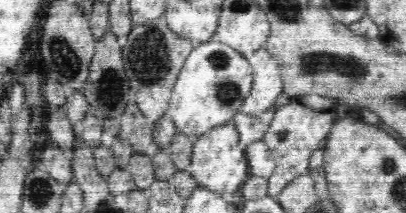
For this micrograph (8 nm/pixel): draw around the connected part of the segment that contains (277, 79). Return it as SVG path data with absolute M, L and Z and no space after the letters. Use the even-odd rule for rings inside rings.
M259 48L245 57L253 68L253 85L240 110L254 116L274 105L275 98L282 94L283 78L278 61L266 48Z

